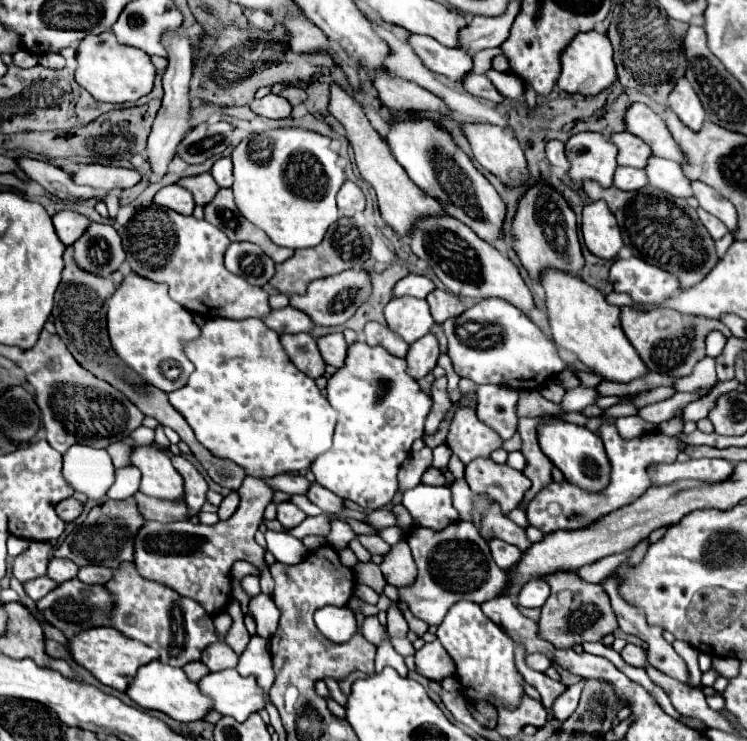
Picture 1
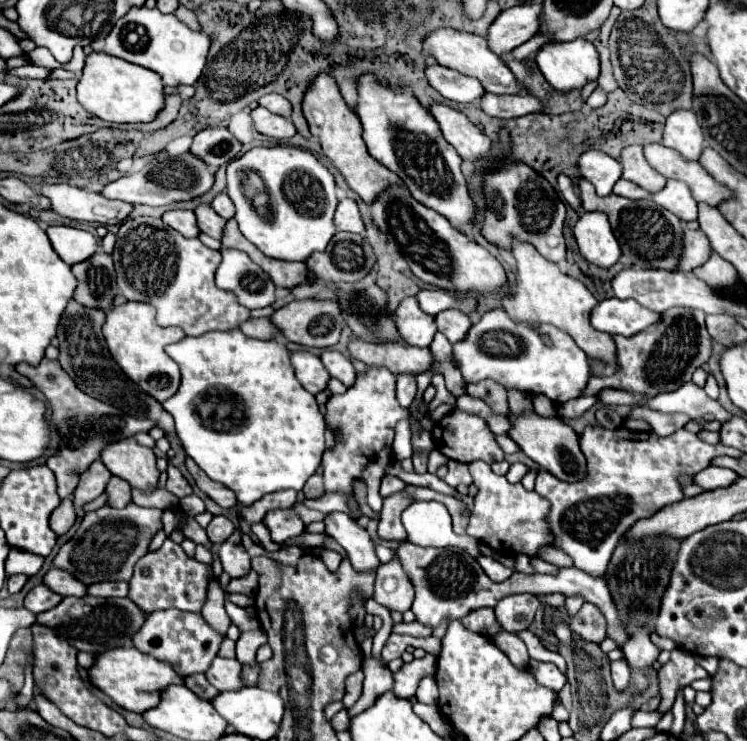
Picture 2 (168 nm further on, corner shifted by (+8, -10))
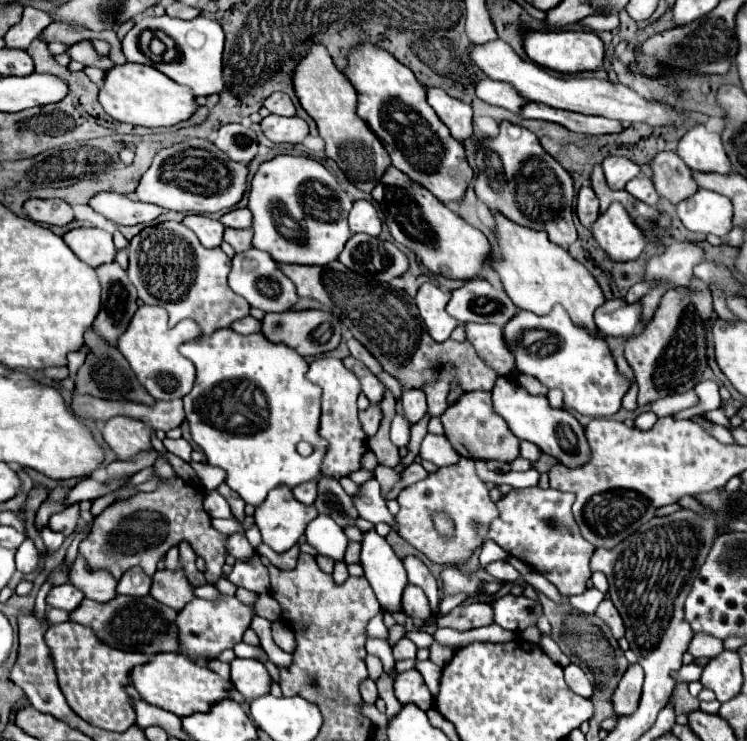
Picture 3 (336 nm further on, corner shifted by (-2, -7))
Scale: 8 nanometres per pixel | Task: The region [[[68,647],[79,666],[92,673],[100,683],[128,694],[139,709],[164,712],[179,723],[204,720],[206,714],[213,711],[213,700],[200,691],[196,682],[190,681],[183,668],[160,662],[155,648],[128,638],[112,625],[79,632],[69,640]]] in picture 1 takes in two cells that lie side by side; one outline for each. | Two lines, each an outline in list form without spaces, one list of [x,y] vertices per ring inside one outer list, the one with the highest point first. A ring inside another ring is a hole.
[[[112,625],[99,628],[91,627],[84,632],[79,632],[69,640],[68,647],[73,659],[79,666],[83,666],[92,673],[100,683],[115,688],[119,692],[126,691],[133,675],[136,675],[137,669],[141,665],[159,661],[159,655],[157,655],[155,648],[133,638],[128,638]]]
[[[160,661],[141,665],[137,669],[136,675],[133,675],[125,693],[133,701],[134,706],[139,709],[144,709],[147,712],[151,712],[151,710],[164,712],[179,723],[204,720],[206,714],[213,711],[213,700],[200,691],[196,682],[190,681],[183,668],[170,666]]]

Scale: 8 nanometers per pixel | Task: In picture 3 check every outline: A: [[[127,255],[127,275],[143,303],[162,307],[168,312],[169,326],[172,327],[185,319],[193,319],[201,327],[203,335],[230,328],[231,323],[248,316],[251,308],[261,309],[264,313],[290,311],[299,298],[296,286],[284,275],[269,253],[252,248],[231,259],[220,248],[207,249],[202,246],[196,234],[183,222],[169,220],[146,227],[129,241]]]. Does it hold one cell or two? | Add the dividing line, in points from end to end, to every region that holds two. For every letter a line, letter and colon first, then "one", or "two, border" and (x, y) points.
A: two, border (231, 259), (227, 283), (251, 307)

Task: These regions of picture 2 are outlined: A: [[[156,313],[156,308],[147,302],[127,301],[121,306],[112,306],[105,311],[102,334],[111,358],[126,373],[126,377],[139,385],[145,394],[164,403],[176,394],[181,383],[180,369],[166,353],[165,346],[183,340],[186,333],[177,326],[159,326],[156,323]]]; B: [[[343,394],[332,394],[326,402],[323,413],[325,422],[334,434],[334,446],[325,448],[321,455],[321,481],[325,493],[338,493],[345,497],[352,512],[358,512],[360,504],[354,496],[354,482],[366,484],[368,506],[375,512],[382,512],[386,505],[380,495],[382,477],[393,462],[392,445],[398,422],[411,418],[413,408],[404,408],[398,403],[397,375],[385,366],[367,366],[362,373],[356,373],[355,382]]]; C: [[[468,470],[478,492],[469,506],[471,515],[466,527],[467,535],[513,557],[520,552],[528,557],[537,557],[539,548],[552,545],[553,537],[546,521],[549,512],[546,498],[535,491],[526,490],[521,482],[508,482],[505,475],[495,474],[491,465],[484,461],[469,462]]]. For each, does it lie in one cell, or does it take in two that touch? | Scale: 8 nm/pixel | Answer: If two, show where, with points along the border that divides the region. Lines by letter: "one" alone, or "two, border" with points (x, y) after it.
A: one
B: one
C: one

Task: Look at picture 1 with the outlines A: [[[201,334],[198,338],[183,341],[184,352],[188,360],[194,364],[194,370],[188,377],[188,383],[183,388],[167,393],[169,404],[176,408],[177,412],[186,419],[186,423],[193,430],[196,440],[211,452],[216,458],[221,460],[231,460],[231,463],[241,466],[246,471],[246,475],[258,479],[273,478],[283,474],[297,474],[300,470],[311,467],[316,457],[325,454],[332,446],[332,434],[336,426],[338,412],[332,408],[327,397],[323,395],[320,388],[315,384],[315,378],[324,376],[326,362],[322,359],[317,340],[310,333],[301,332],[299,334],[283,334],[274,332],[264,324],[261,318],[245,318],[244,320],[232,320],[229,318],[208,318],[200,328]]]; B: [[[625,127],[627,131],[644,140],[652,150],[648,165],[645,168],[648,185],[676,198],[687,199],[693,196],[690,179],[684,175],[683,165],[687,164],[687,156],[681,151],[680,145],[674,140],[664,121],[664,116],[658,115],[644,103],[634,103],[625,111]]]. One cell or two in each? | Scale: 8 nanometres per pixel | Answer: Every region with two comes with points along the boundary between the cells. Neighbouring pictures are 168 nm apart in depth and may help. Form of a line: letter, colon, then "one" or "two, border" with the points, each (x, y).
A: two, border (281, 335), (279, 339), (289, 359), (301, 371), (313, 379)
B: two, border (653, 155), (674, 159), (682, 165)

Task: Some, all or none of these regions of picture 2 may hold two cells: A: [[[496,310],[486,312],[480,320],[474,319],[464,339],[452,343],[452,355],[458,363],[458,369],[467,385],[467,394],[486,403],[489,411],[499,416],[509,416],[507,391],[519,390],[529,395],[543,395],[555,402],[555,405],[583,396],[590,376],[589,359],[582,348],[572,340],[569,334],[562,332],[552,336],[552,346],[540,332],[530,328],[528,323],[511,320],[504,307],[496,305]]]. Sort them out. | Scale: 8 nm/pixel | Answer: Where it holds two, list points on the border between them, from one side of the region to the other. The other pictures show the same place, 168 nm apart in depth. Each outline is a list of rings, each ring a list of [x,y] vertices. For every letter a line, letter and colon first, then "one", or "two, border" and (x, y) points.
A: two, border (467, 385), (482, 380), (492, 380), (507, 390)

